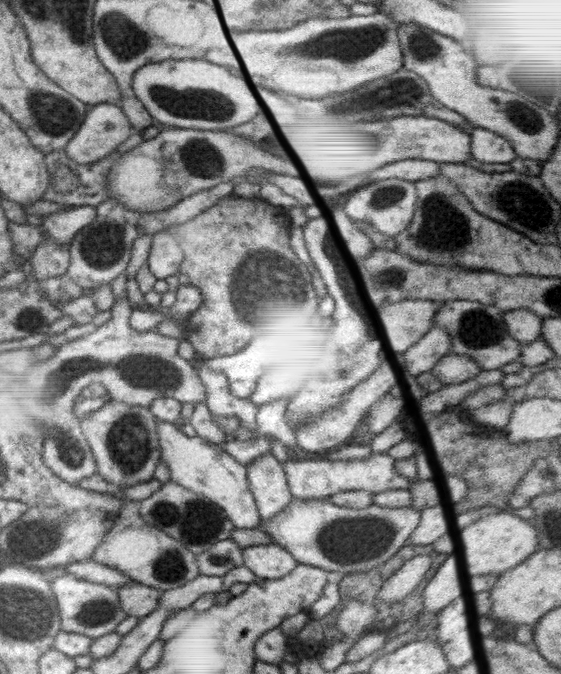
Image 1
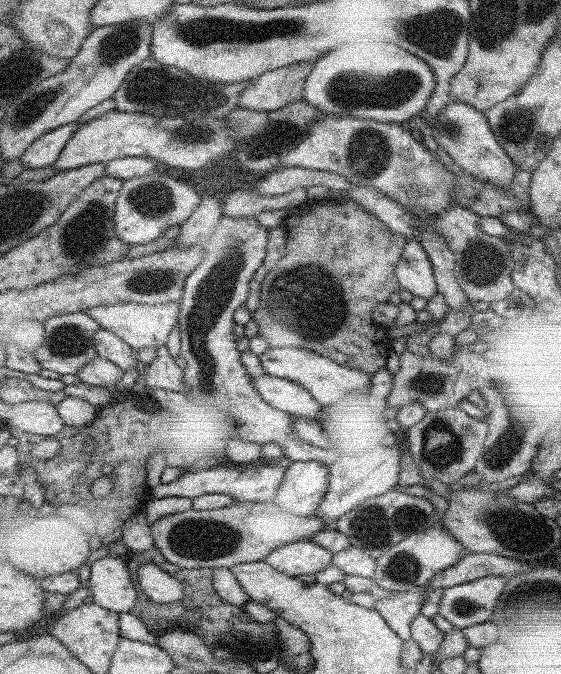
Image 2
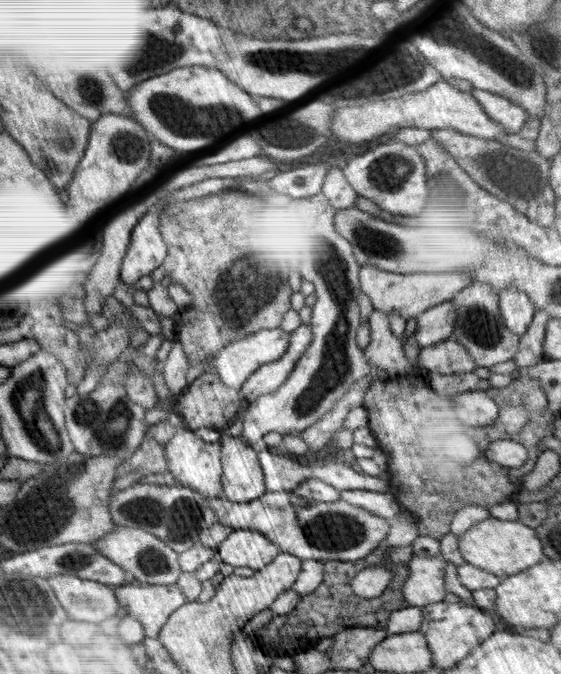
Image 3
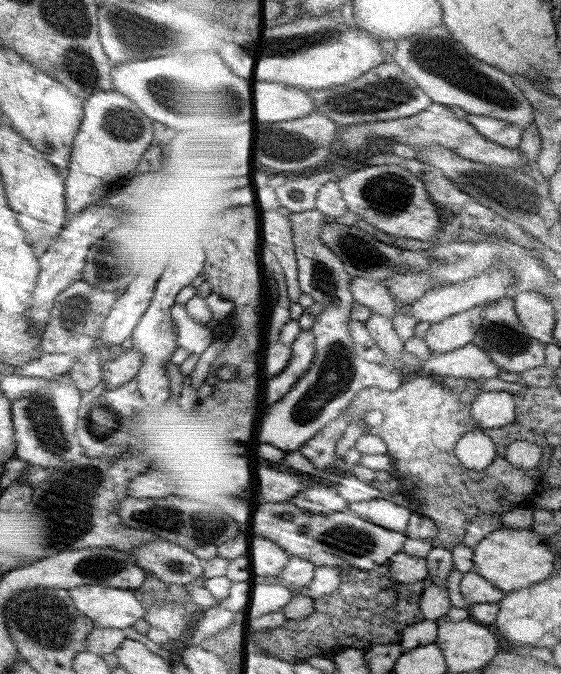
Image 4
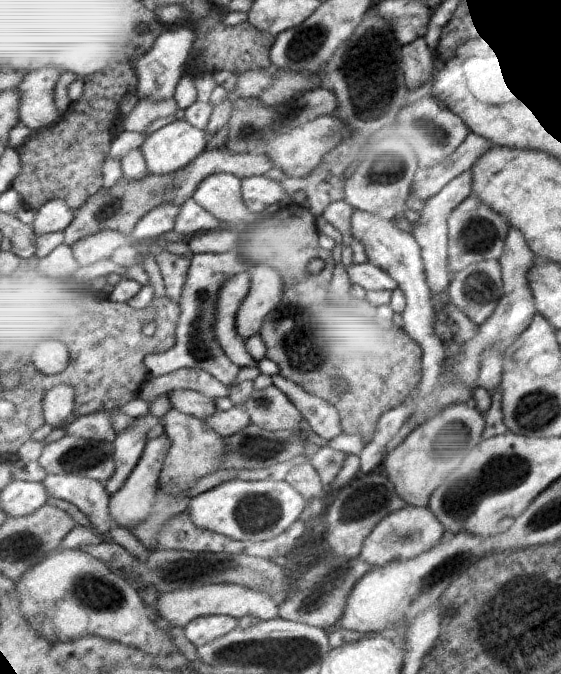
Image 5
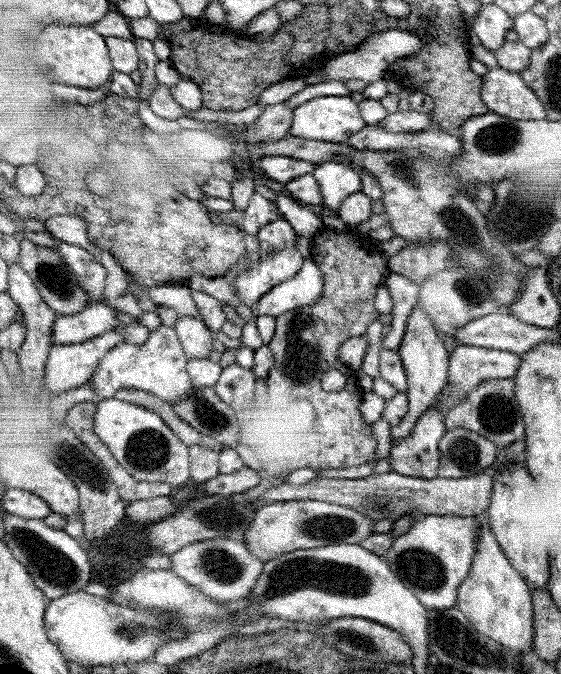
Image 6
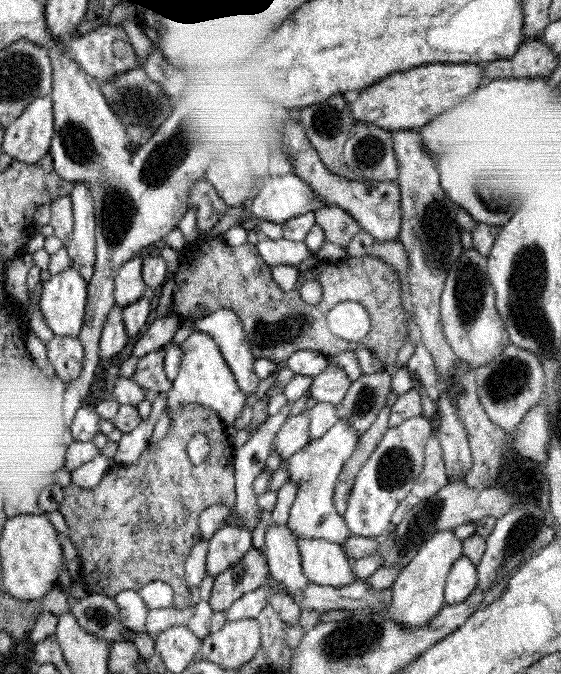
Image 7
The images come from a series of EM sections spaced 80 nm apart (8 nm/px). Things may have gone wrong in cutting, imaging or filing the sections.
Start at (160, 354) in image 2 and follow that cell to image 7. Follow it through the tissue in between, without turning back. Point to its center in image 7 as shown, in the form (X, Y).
(293, 434)

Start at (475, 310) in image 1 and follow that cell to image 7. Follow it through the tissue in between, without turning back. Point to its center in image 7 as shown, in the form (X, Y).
(249, 573)

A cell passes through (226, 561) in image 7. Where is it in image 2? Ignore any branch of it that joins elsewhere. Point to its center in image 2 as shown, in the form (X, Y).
(104, 372)

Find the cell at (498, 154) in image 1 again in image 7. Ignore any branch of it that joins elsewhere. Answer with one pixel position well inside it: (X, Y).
(460, 581)

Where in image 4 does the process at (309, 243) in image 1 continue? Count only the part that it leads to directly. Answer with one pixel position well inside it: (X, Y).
(337, 373)

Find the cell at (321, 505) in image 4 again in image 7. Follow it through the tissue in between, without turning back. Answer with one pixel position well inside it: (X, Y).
(112, 336)

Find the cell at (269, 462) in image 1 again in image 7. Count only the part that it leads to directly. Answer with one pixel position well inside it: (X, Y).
(128, 286)

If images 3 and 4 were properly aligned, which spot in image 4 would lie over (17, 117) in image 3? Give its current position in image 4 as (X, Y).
(9, 93)

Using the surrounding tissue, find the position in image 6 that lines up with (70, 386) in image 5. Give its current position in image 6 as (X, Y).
(98, 220)

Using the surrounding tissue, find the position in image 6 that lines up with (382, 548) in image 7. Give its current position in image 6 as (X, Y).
(74, 434)

